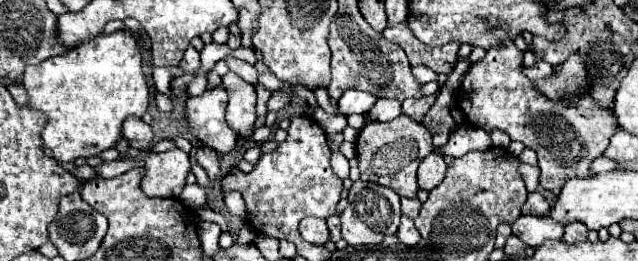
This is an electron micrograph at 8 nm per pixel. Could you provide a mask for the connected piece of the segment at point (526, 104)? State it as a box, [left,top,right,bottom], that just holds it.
[457,32,617,194]

